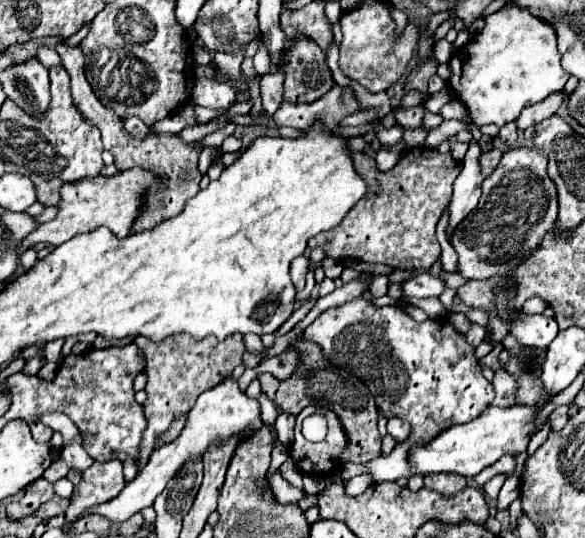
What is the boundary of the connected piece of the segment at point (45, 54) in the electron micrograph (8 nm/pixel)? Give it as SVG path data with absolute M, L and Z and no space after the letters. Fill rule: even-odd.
M41 45L37 51L39 51L39 55L37 55L37 57L39 57L39 61L41 61L47 69L49 69L49 67L53 67L53 65L57 65L57 63L61 61L61 59L59 59L59 55L57 55L53 49L49 49L47 45Z

